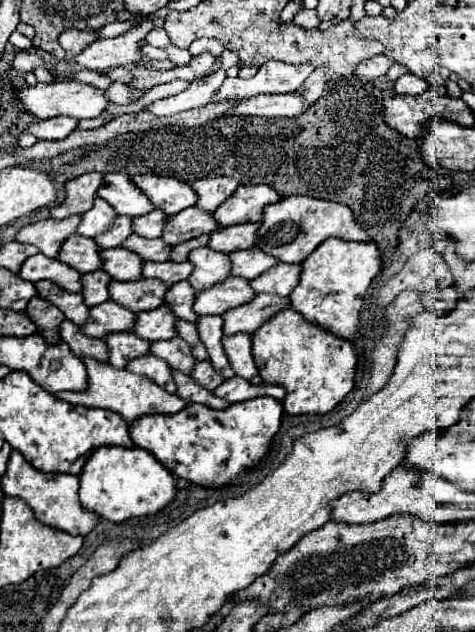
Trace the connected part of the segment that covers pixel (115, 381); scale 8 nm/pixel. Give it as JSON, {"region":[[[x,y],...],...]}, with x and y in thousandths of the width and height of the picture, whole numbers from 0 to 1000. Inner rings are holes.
{"region":[[[175,568],[179,581],[183,581],[183,593],[187,593],[187,609],[179,619],[171,622],[120,622],[116,628],[154,641],[175,641],[175,644],[213,644],[213,647],[229,647],[242,653],[259,653],[255,660],[267,669],[280,669],[288,660],[297,657],[314,657],[314,653],[373,653],[381,650],[394,638],[385,638],[385,631],[377,631],[373,625],[352,622],[343,612],[326,609],[318,600],[301,597],[301,593],[284,593],[267,584],[242,584],[229,574],[213,574],[200,568]]]}

